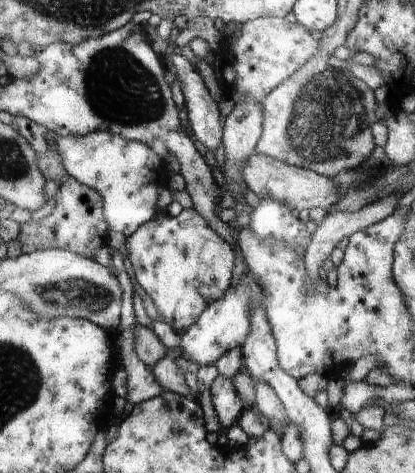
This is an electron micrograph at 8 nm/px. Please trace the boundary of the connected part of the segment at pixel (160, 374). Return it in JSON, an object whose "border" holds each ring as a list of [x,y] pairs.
{"border":[[[168,355],[153,366],[153,374],[163,391],[171,391],[200,402],[198,392],[191,391],[174,356]]]}

